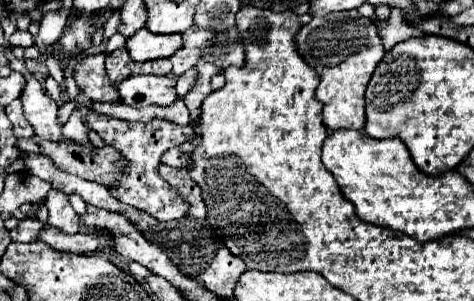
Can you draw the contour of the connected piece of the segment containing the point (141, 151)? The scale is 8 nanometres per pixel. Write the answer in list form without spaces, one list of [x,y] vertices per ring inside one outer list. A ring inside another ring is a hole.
[[[89,112],[85,116],[85,122],[89,122],[91,130],[95,130],[109,146],[117,148],[127,162],[123,180],[117,186],[111,186],[111,192],[115,198],[119,198],[121,202],[135,206],[139,210],[149,212],[151,216],[155,216],[157,220],[177,220],[183,218],[187,214],[189,204],[183,202],[177,194],[177,190],[173,190],[159,174],[157,174],[157,166],[159,166],[159,158],[165,150],[179,146],[185,140],[193,140],[195,132],[193,126],[179,126],[167,120],[151,120],[151,122],[129,122],[129,120],[119,120],[119,118],[111,118],[111,116],[97,116],[95,112]]]

